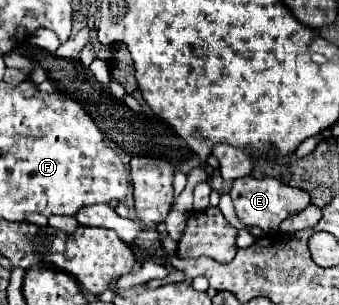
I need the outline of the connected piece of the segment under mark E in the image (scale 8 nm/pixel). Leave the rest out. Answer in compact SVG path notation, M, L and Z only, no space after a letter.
M245 178L243 182L233 182L233 188L229 190L229 194L233 198L233 206L239 220L247 226L257 226L263 232L277 232L279 224L285 218L303 212L311 204L311 196L305 190L287 186L275 178L261 178L261 180Z

